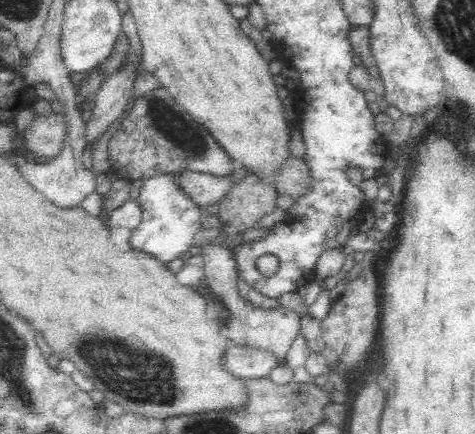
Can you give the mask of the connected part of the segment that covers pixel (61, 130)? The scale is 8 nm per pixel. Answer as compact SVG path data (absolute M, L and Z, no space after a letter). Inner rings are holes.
M60 113L35 114L29 127L24 130L24 142L31 156L55 158L65 142L65 118Z

